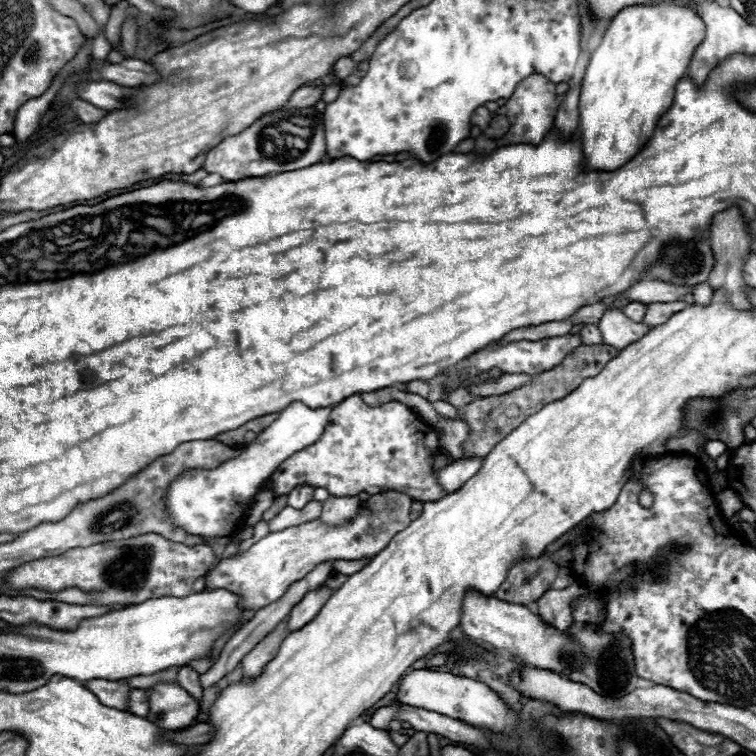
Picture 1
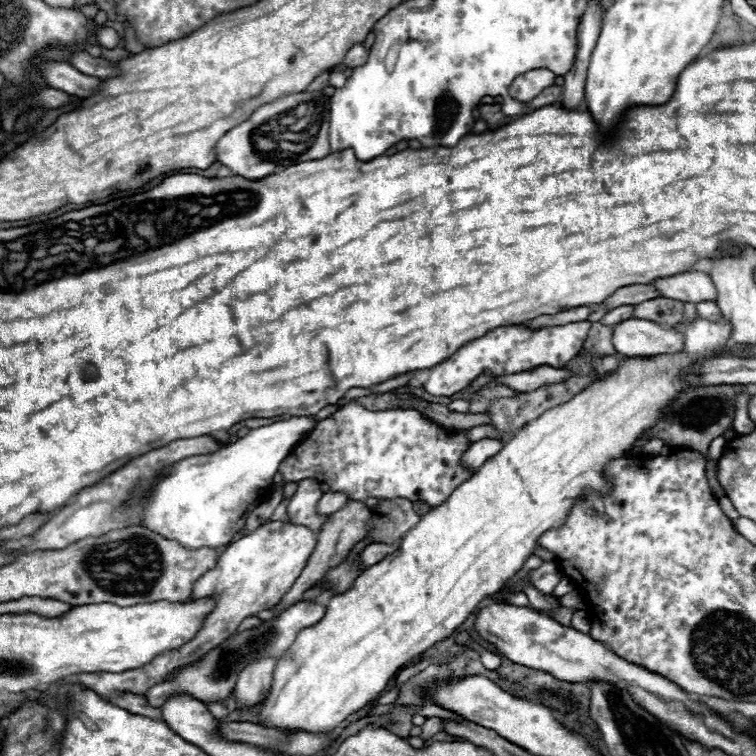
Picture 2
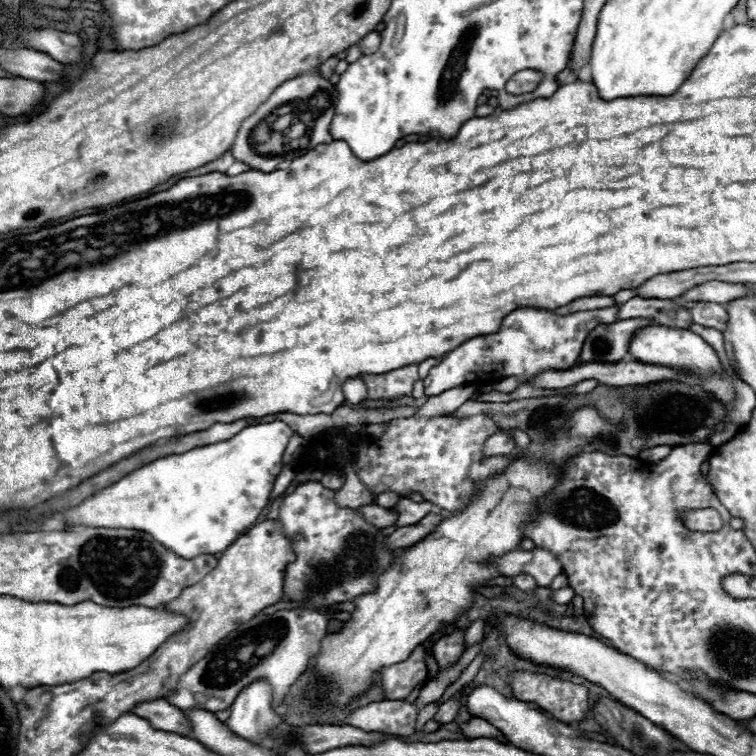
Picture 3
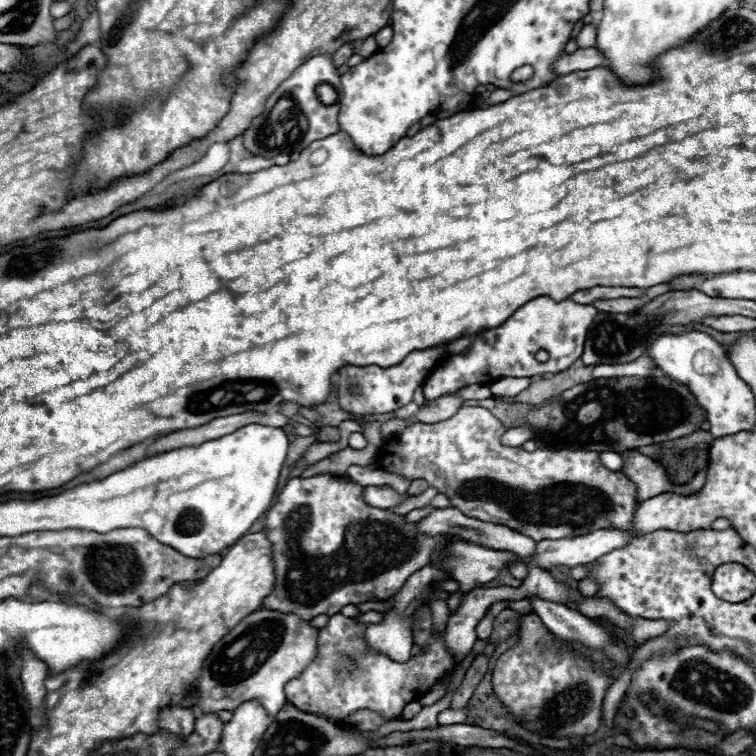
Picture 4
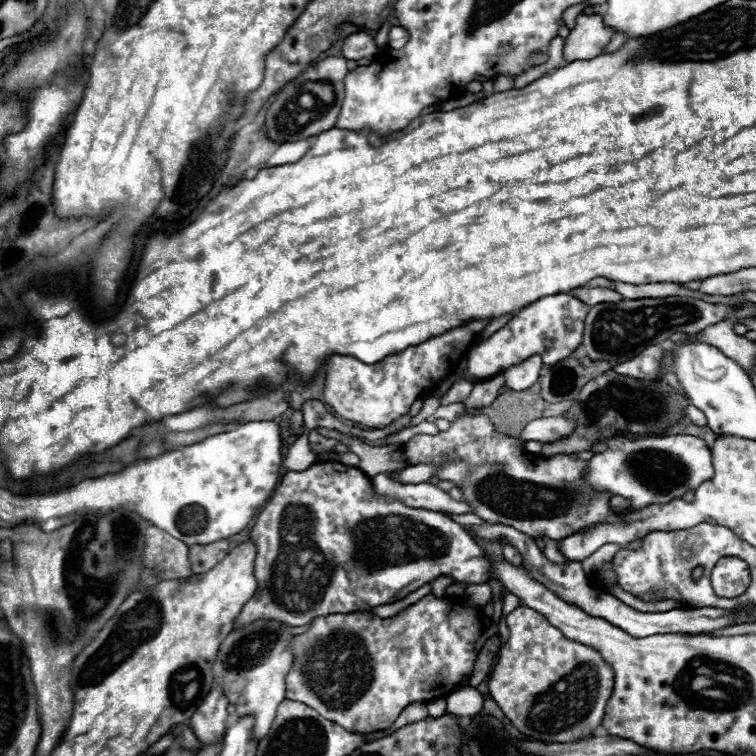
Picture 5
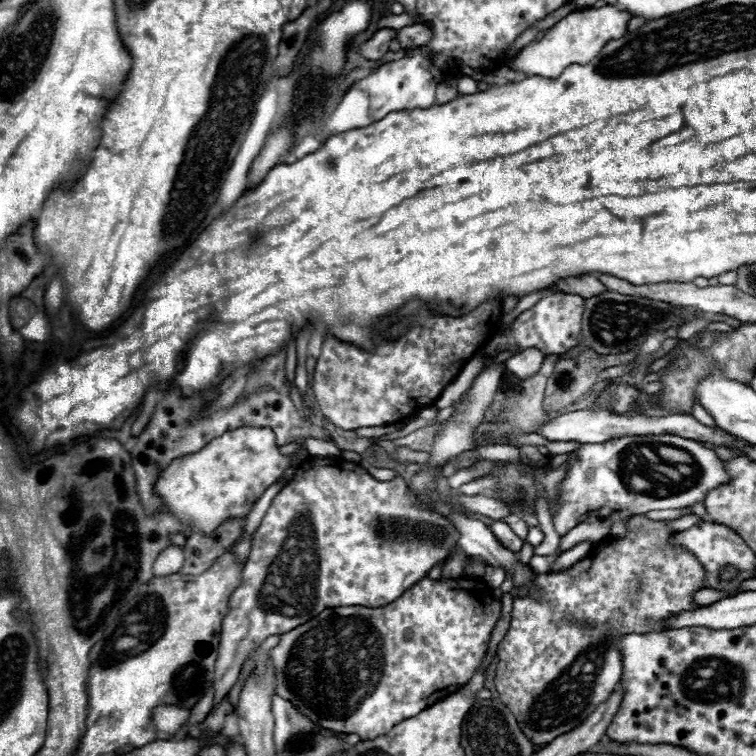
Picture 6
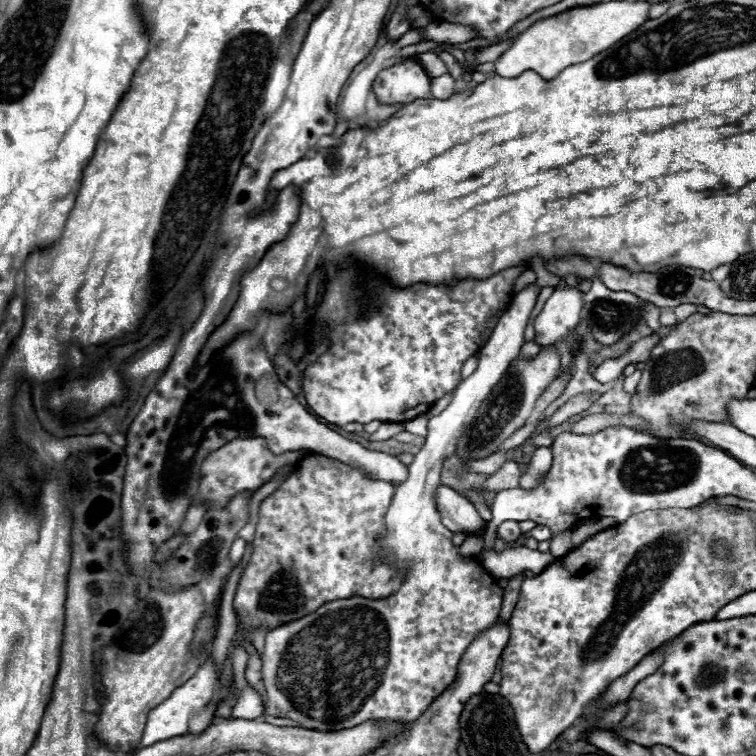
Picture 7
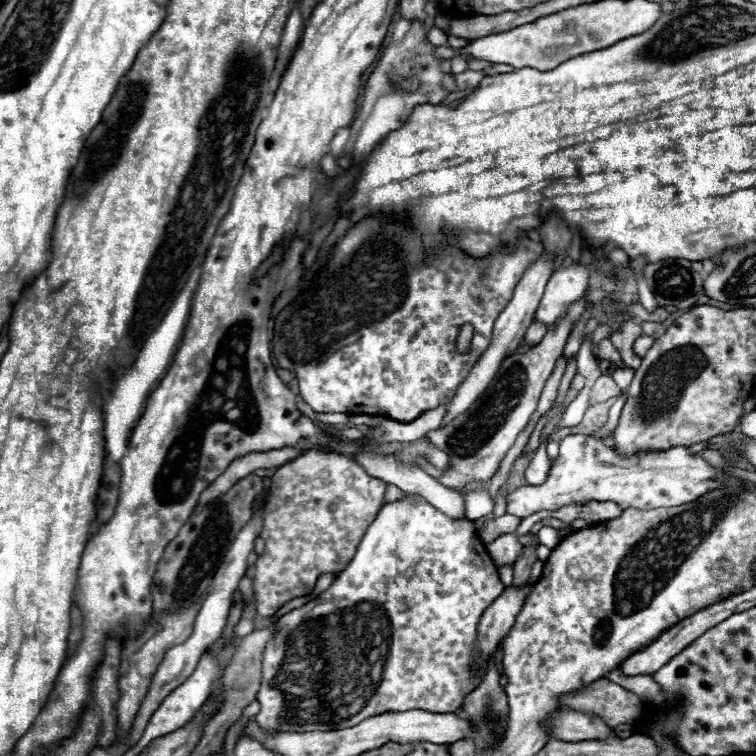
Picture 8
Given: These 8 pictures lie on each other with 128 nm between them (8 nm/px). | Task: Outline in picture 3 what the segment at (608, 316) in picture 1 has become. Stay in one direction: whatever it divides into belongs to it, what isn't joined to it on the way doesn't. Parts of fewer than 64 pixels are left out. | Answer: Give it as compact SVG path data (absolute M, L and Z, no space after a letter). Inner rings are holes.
M646 326L646 328L638 328L638 332L634 332L634 336L630 338L630 356L634 356L636 360L642 360L644 364L662 364L662 366L684 366L684 368L692 368L698 372L698 382L702 384L704 390L712 392L716 398L720 398L728 408L734 400L734 388L732 388L732 380L730 376L724 372L716 352L712 350L710 344L706 344L698 334L690 332L690 330L680 330L680 328L668 328L668 326Z

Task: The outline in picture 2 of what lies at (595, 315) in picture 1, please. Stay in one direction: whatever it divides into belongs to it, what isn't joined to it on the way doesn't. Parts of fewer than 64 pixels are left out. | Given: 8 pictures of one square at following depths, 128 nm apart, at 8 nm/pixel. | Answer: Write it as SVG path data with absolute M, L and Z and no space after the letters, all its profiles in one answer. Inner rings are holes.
M634 284L634 286L620 288L612 296L608 296L600 306L604 308L604 312L610 312L610 308L618 308L624 304L640 304L640 302L652 300L656 296L658 296L658 292L650 284Z

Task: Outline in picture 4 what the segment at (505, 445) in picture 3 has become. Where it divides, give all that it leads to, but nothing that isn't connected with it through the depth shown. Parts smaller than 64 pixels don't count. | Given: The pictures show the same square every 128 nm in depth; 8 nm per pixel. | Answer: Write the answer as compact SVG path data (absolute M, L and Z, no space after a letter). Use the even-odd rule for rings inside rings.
M510 428L502 436L502 444L506 446L522 446L526 440L530 440L534 434L530 428Z

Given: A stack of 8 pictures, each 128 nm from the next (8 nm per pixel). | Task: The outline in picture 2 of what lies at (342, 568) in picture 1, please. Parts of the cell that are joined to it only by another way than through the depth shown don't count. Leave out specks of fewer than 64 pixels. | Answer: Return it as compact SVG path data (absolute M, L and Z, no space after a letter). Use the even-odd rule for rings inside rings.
M400 540L394 542L394 544L370 544L370 546L366 546L366 548L362 550L362 556L360 556L360 560L362 560L362 568L374 566L374 564L380 562L386 554L394 552L394 550L398 548L398 544L400 544Z

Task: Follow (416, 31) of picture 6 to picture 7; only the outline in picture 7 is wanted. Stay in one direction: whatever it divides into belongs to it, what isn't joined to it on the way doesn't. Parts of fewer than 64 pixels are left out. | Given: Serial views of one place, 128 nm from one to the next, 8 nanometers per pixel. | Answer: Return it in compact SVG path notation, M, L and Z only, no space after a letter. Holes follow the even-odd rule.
M432 22L424 28L424 40L440 42L440 44L460 44L468 42L474 36L470 28L450 24L450 22Z

